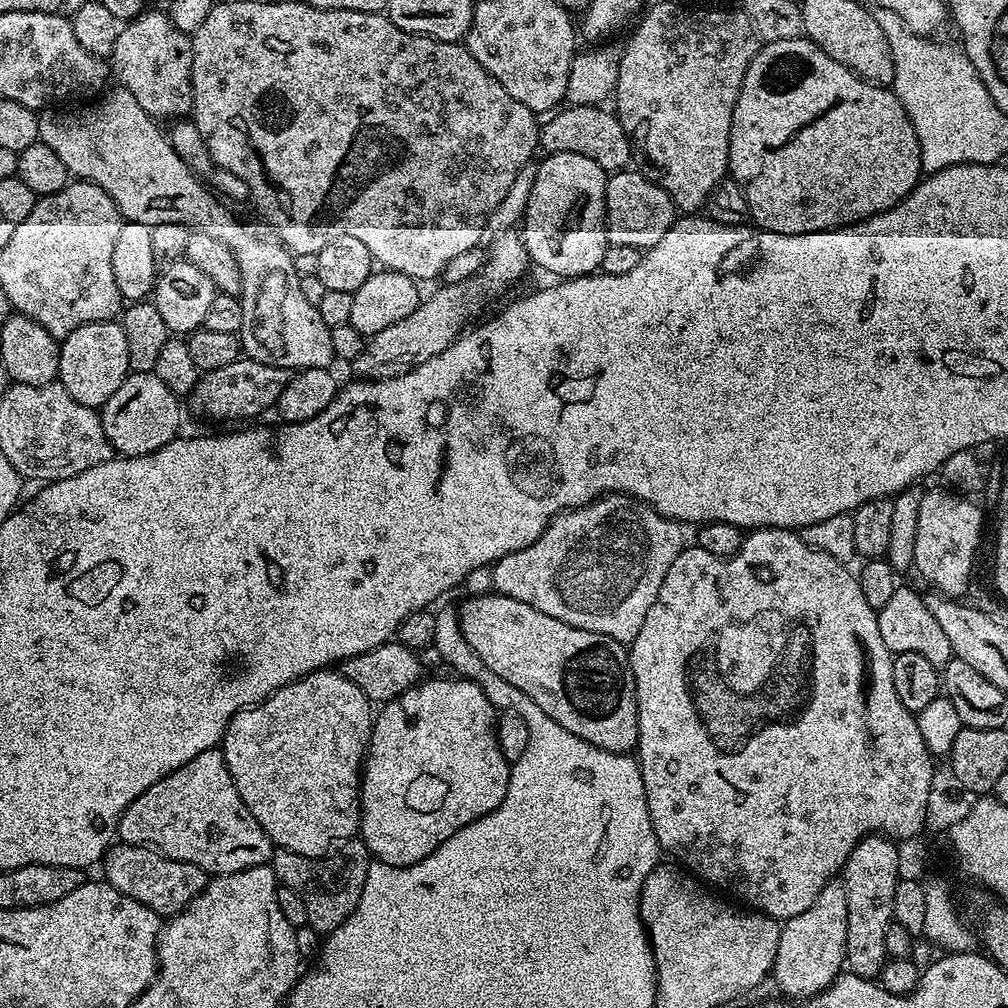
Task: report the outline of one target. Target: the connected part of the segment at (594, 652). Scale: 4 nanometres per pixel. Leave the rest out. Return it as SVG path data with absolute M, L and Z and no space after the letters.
M487 594L480 596L469 595L465 600L465 604L459 605L458 608L462 634L466 636L466 642L470 642L471 648L474 649L474 654L478 654L478 658L482 658L482 662L486 662L486 666L490 666L490 670L494 670L494 674L498 674L498 678L506 678L506 682L510 682L510 686L518 686L518 690L522 690L522 694L527 694L528 697L534 698L536 705L545 714L550 714L550 718L554 718L554 722L558 722L558 726L570 730L570 734L590 742L602 750L628 754L635 749L638 742L636 683L632 677L632 663L628 660L629 649L625 645L619 644L618 641L606 634L598 634L594 630L578 630L578 626L570 626L566 622L558 622L558 618L550 618L550 614L542 614L542 610L534 610L534 606L526 606L526 602L518 602L518 598Z

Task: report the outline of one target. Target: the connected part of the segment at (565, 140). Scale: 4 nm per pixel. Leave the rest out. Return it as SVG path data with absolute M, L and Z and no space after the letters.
M568 104L553 111L545 119L549 120L540 124L539 147L548 154L582 154L586 158L594 158L594 162L609 174L627 169L631 165L628 163L632 160L632 152L634 156L634 145L626 130L622 130L615 111L608 109L607 112L606 109L594 104Z

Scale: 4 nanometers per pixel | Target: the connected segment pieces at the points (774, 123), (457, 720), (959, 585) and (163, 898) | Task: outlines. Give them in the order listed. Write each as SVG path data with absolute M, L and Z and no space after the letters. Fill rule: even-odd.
M797 38L794 40L779 40L778 42L770 42L764 44L763 47L757 51L753 60L748 63L746 74L742 78L742 90L738 94L738 102L732 111L732 129L730 130L730 150L728 151L728 172L731 179L738 182L738 186L746 194L746 202L748 203L748 214L751 223L755 227L763 228L766 232L773 232L774 234L806 234L807 232L825 232L831 228L845 228L848 224L857 224L860 220L868 220L871 216L882 214L886 210L896 207L909 194L916 189L917 184L922 179L922 169L920 167L920 147L918 146L918 138L914 134L914 126L910 122L910 118L906 114L906 110L902 106L902 102L898 102L896 93L892 91L891 87L881 86L878 84L871 84L868 80L864 80L861 76L855 76L846 66L842 66L838 62L834 62L834 58L830 58L830 54L826 54L826 50L818 47L814 41L807 38Z
M451 678L452 680L428 680L421 679L410 690L406 690L398 698L389 700L375 713L372 722L372 738L362 765L362 779L360 781L360 826L359 839L364 841L369 853L381 864L396 864L396 824L412 824L412 849L406 857L407 863L422 862L430 853L446 838L450 838L458 830L462 830L470 822L490 814L506 798L506 786L508 785L508 773L510 761L503 757L499 743L496 741L496 729L498 721L497 709L493 708L490 698L480 689L480 685L472 680L463 678Z
M952 490L944 492L925 491L922 498L922 506L918 509L918 542L914 542L915 571L920 571L937 593L948 598L963 597L963 592L968 588L968 579L972 576L972 563L976 560L976 547L980 544L980 527L984 520L980 517L980 508L971 504L971 499L957 494Z
M123 842L113 843L104 853L103 868L103 879L114 886L114 890L134 898L134 902L142 902L142 906L154 910L161 918L171 918L177 912L183 912L186 905L204 891L210 879L209 873L203 872L198 866L181 860L171 860L155 848Z

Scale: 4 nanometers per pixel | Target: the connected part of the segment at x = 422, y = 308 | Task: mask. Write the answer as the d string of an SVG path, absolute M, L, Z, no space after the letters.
M509 230L495 233L491 239L492 252L490 248L490 255L478 273L479 279L440 286L433 296L425 295L421 299L418 310L414 310L410 318L402 318L402 322L394 322L394 326L386 326L386 330L367 337L362 354L358 354L354 362L357 377L389 380L411 372L422 362L434 358L434 354L442 354L442 350L449 348L465 331L464 323L479 310L480 303L487 298L488 292L500 292L503 288L510 287L515 280L523 278L524 271L530 268L523 235L519 231Z

